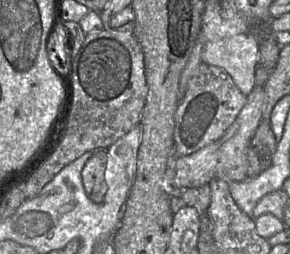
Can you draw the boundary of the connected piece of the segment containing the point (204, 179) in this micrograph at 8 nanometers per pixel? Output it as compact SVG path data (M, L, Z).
M254 86L238 116L221 138L202 149L185 156L174 157L174 182L181 188L199 188L213 179L227 182L243 181L248 178L247 149L255 130L262 121L264 87Z

